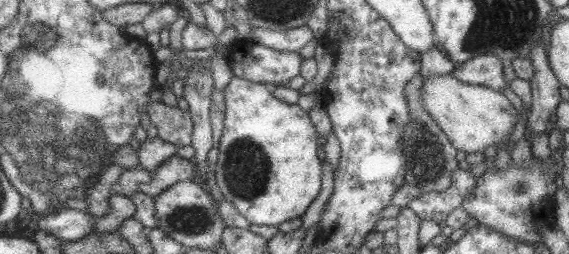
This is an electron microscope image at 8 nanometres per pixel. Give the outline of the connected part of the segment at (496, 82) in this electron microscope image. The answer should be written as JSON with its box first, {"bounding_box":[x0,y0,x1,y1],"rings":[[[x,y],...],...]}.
{"bounding_box":[450,54,507,92],"rings":[[[482,54],[455,66],[450,75],[460,82],[502,92],[502,88],[507,85],[503,79],[503,65],[494,54]]]}

